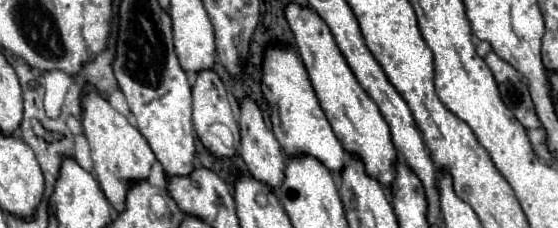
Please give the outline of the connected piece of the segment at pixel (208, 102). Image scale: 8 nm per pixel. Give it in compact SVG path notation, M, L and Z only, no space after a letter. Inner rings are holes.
M199 70L193 84L193 124L199 140L215 156L233 156L235 148L227 148L215 134L209 132L209 126L221 122L231 128L235 142L239 142L239 126L233 118L225 86L215 70Z

